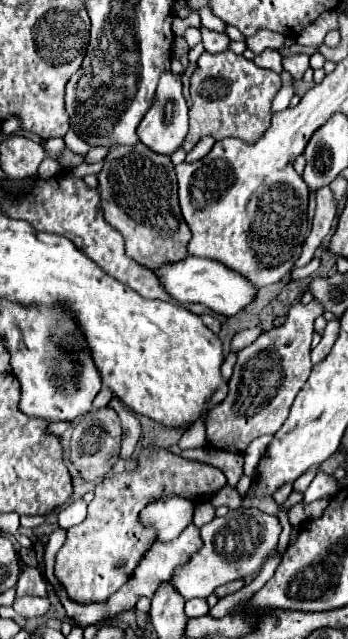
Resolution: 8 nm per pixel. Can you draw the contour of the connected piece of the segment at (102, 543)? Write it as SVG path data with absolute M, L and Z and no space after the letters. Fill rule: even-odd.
M146 445L138 455L136 469L106 477L96 485L94 499L88 505L88 517L66 531L66 543L56 553L54 573L66 587L70 599L78 603L104 601L128 581L144 553L158 539L154 527L140 523L142 507L162 501L168 495L188 501L210 499L224 485L226 477L220 469L182 459L156 445Z

